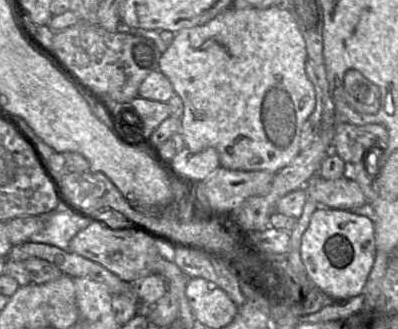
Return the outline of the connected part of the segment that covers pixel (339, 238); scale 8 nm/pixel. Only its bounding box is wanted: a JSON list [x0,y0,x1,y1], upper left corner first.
[301,207,376,300]

